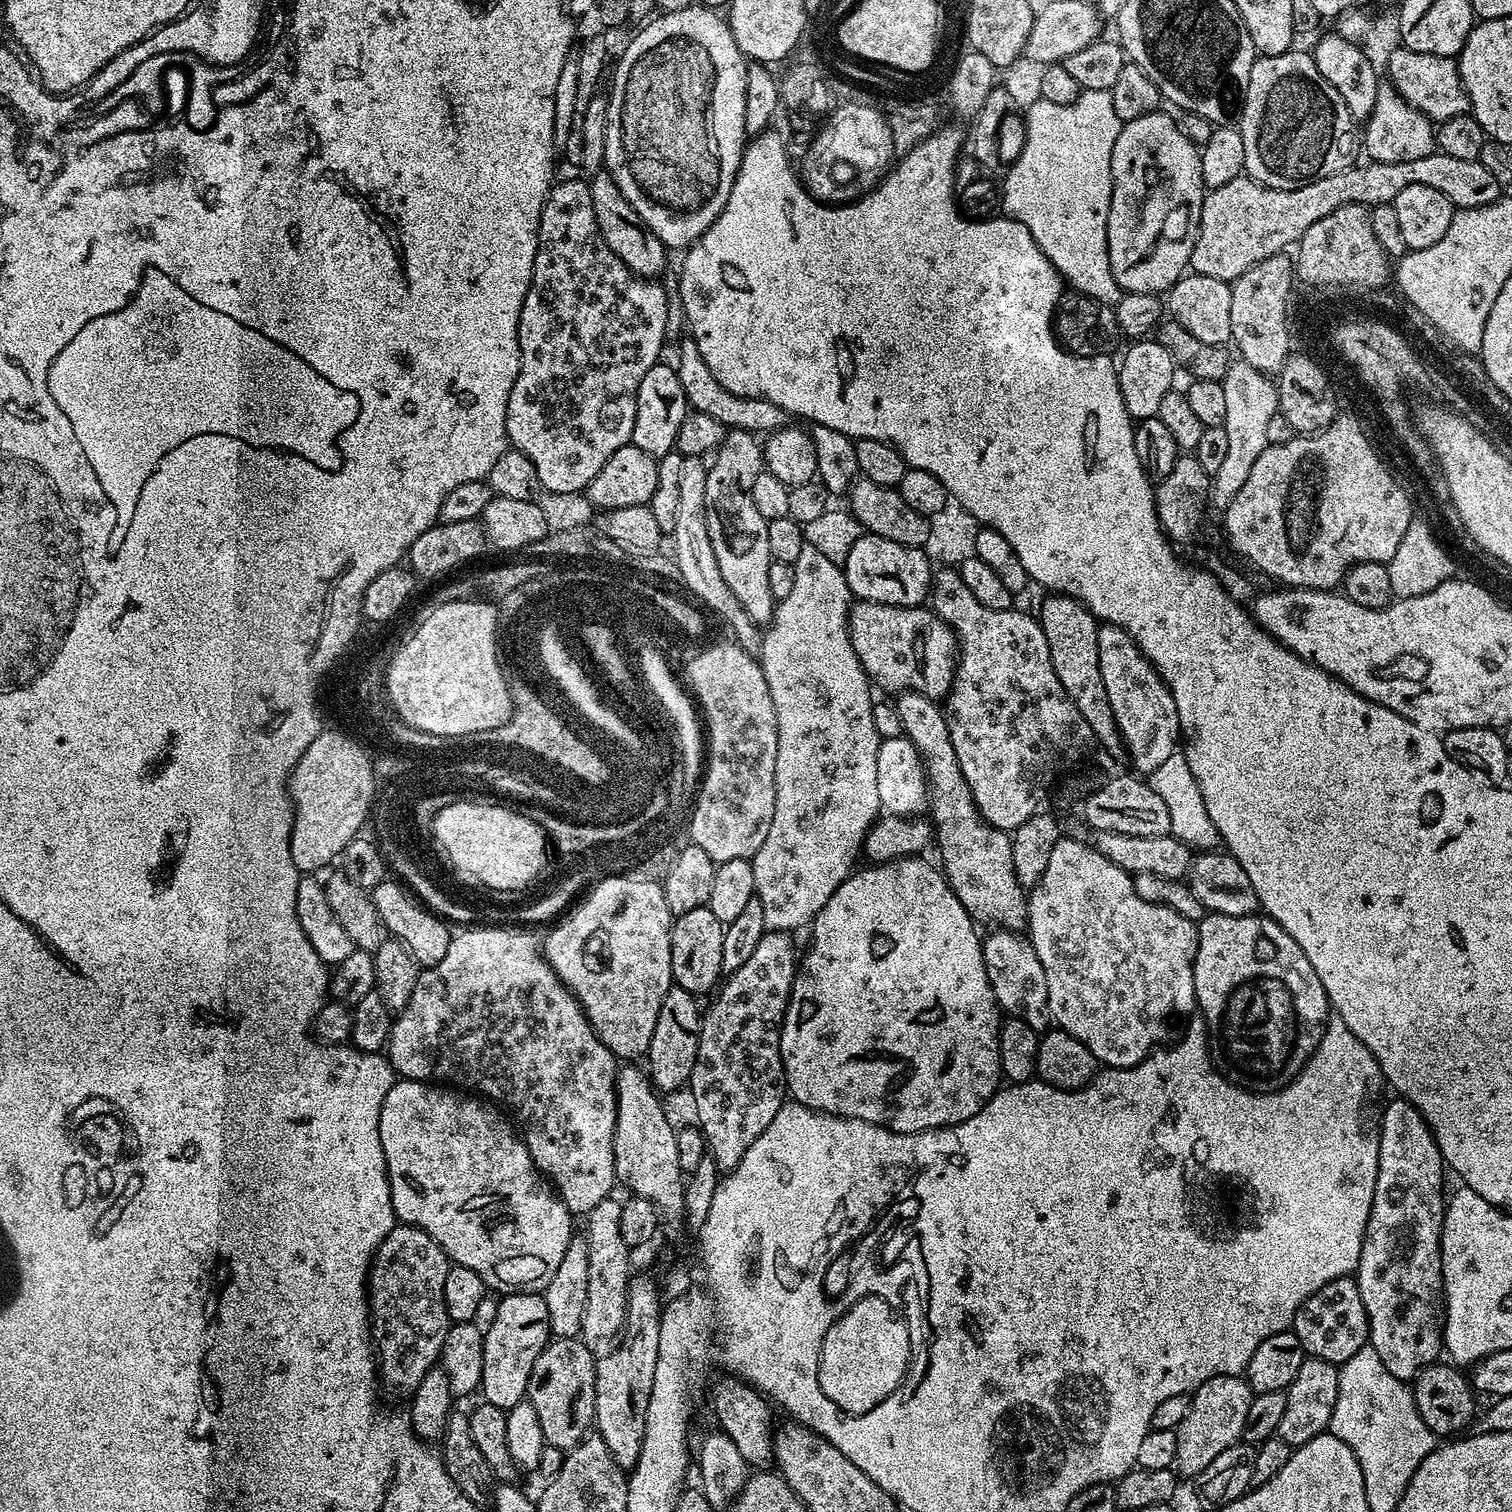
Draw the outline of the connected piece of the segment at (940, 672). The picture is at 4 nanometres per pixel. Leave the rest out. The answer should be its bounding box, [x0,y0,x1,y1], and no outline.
[848,600,958,702]

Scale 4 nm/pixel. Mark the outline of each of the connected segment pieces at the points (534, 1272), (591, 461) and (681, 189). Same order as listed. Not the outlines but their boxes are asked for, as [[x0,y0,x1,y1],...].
[[378,1078,574,1294],[506,180,668,494],[604,6,749,250]]

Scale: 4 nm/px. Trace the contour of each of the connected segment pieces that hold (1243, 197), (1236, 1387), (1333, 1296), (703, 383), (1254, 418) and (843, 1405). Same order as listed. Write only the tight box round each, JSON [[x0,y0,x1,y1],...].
[[1192,150,1502,282],[1174,1375,1253,1477],[1291,1276,1368,1366],[674,338,786,434],[1210,359,1280,510],[818,1296,912,1416]]

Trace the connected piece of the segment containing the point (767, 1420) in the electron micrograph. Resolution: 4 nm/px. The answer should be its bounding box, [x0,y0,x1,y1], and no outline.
[712,1374,774,1470]

